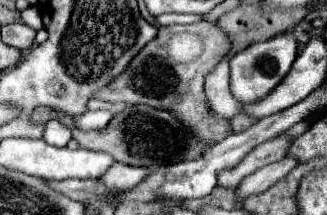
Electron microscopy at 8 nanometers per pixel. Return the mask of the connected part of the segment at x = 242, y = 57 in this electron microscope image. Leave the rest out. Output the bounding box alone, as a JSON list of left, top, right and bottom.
[230,31,298,103]

